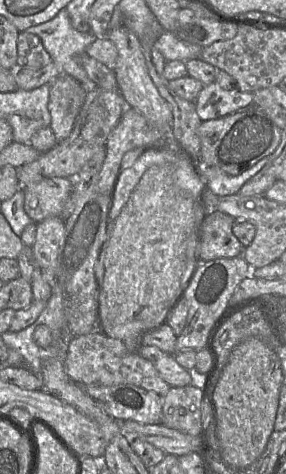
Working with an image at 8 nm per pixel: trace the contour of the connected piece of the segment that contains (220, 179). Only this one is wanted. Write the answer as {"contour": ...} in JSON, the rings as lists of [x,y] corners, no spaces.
{"contour":[[[268,157],[257,162],[252,168],[243,173],[232,176],[217,167],[211,167],[199,160],[197,170],[204,180],[206,187],[217,196],[238,194],[242,186],[254,177],[268,163]]]}

